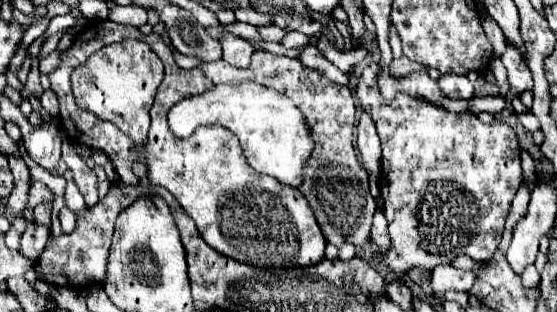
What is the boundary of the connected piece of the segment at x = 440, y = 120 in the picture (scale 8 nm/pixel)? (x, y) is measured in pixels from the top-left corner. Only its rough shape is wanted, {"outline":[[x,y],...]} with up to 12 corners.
{"outline":[[356,96],[398,276],[490,260],[520,144],[424,98]]}

